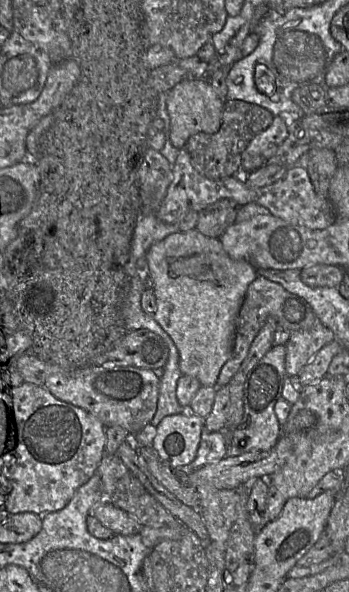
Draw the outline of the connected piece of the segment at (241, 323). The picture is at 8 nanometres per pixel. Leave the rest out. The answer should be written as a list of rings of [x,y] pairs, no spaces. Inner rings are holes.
[[[258,274],[256,279],[248,286],[236,322],[233,354],[222,366],[216,385],[214,386],[215,388],[227,385],[231,381],[246,358],[252,342],[269,317],[276,319],[278,324],[289,331],[309,329],[316,322],[321,322],[312,307],[303,298],[288,292],[280,284]]]

